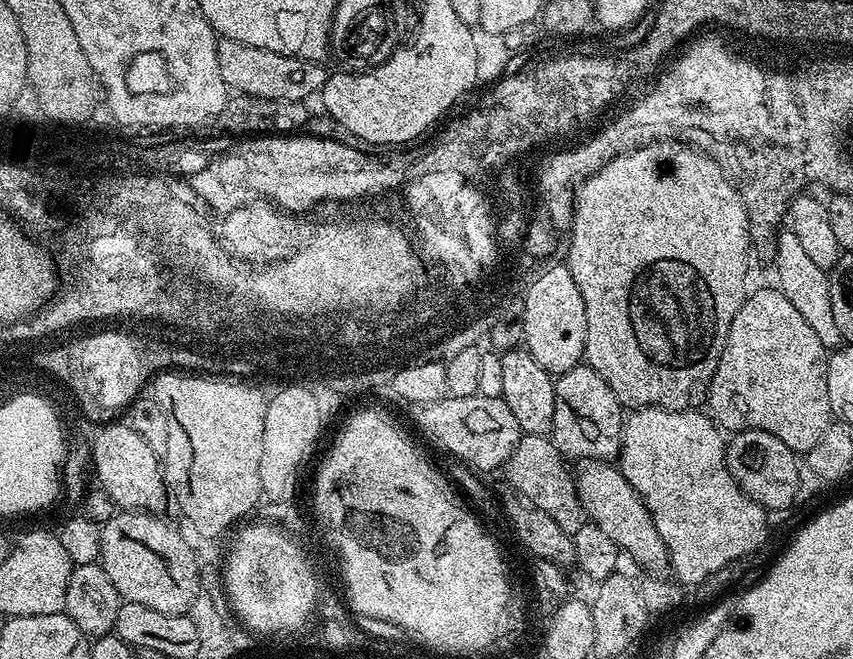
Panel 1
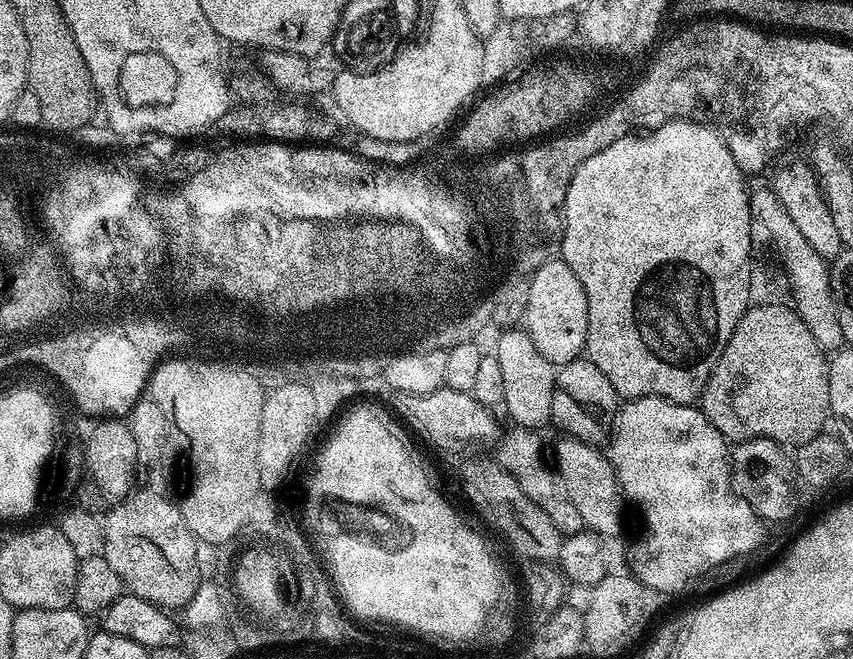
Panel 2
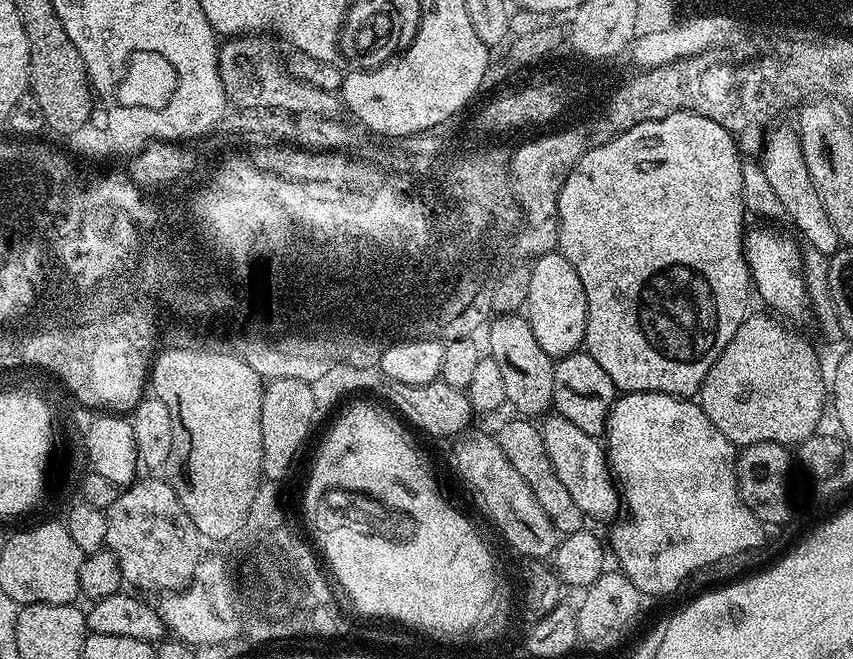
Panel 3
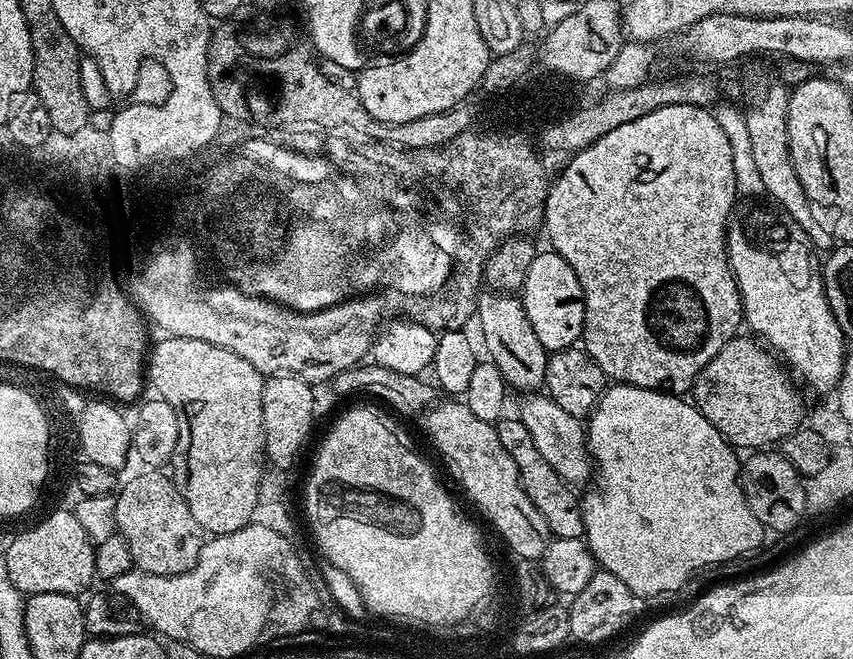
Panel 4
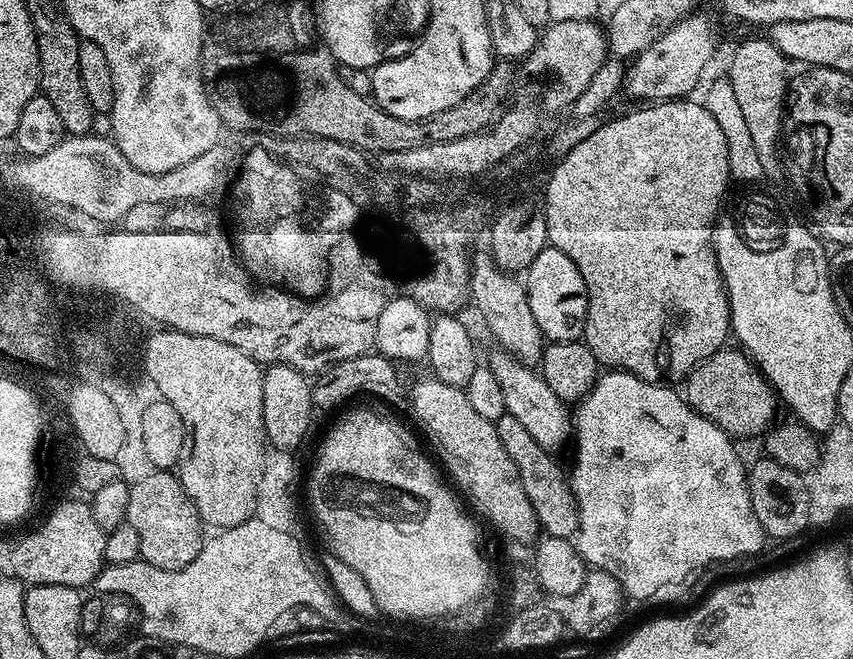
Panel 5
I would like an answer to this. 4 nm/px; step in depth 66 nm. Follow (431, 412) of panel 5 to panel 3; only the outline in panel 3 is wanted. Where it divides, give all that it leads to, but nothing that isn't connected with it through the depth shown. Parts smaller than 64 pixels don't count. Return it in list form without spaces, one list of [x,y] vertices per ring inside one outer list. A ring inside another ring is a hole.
[[[474,432],[461,435],[453,443],[457,444],[452,448],[452,464],[461,482],[468,487],[473,502],[484,511],[483,519],[496,527],[501,538],[521,557],[551,557],[556,550],[558,533],[550,518],[546,518],[546,510],[538,506],[538,498],[534,498],[530,486],[526,486],[522,474],[510,466],[510,460],[502,454],[495,435],[483,436]]]

